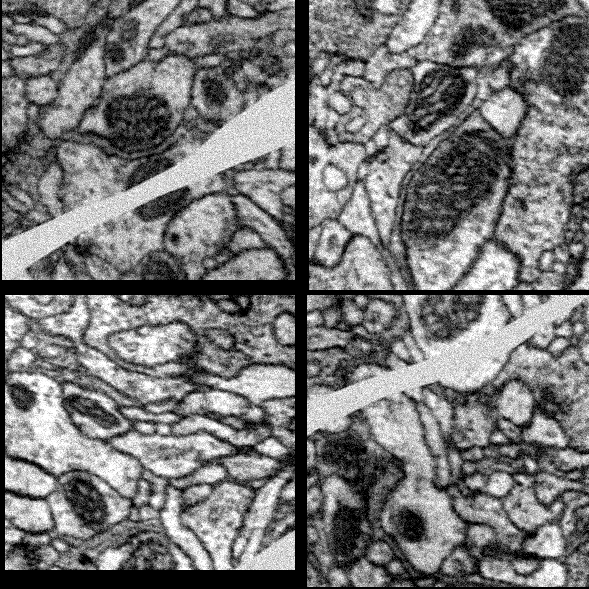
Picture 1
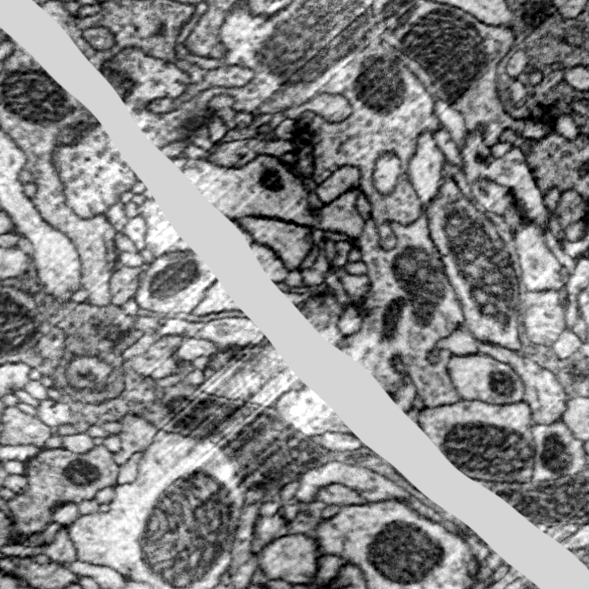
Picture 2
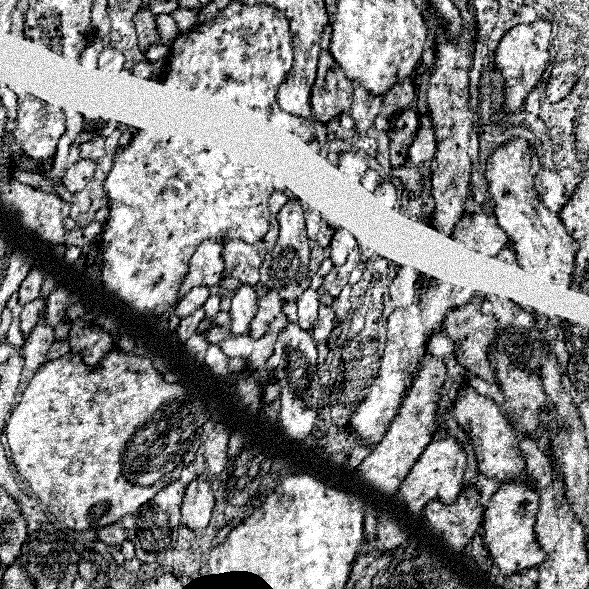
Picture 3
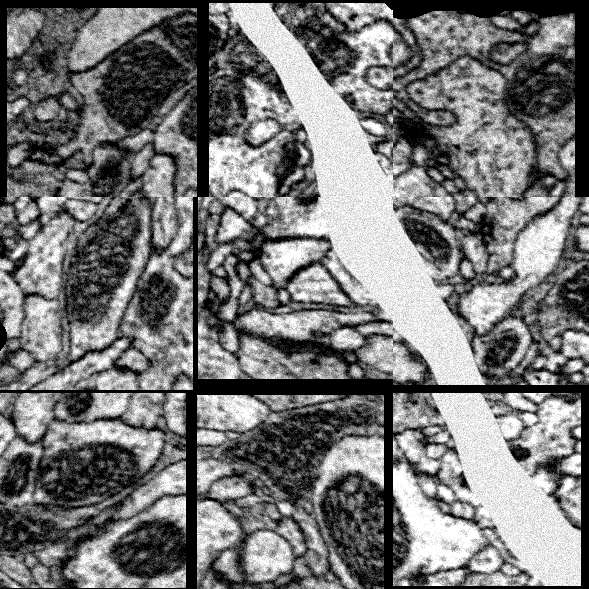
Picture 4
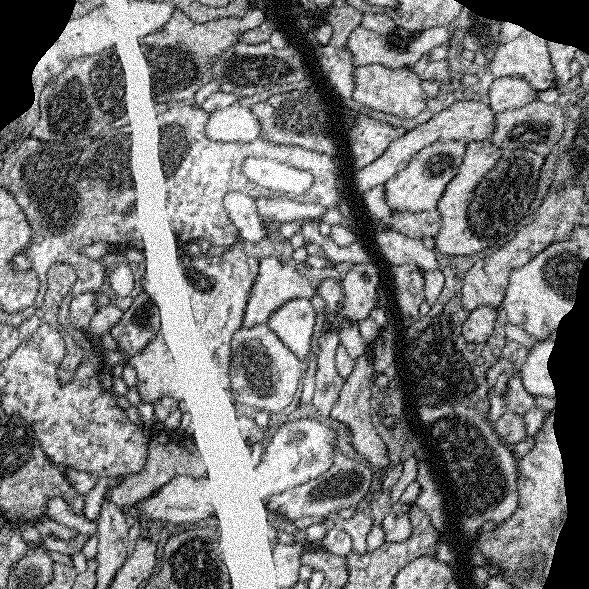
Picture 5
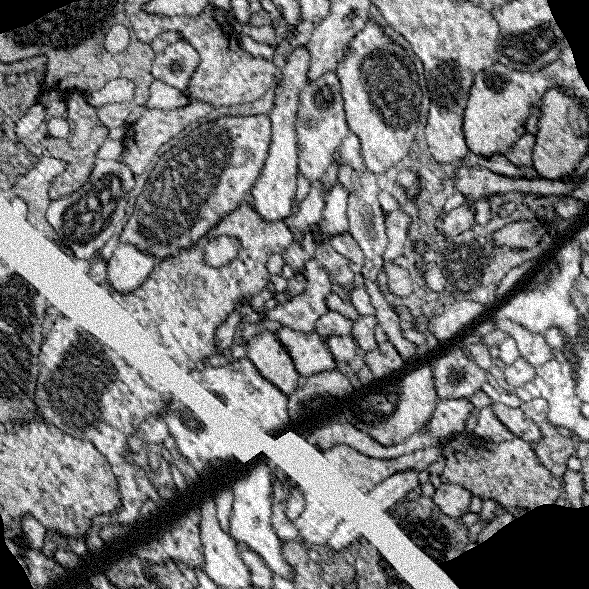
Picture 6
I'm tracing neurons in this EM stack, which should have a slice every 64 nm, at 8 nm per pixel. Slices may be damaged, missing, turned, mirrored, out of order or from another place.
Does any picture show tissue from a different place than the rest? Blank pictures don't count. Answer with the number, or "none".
3

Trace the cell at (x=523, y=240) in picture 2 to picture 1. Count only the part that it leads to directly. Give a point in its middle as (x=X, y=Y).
(x=387, y=169)

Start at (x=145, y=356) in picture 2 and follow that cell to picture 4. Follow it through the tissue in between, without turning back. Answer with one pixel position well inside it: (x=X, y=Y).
(x=390, y=354)

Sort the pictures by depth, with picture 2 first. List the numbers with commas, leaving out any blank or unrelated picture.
2, 4, 5, 6, 1

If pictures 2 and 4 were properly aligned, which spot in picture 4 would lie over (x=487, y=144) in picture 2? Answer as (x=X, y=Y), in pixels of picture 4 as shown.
(x=97, y=172)

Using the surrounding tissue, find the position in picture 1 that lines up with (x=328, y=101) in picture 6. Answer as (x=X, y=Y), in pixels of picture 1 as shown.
(x=120, y=57)

